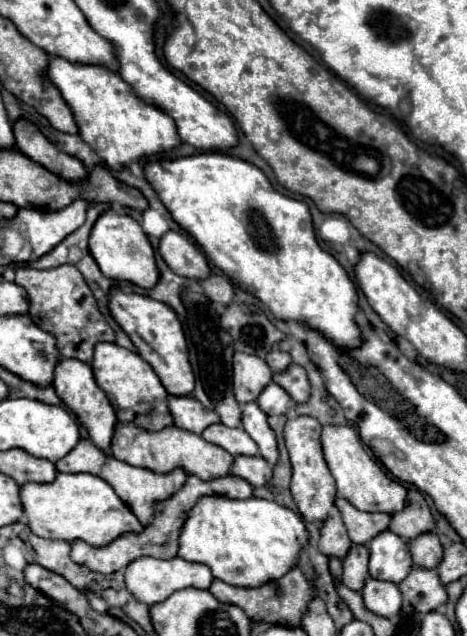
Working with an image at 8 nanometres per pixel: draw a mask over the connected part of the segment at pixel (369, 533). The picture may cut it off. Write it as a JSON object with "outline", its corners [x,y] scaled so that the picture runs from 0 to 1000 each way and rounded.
{"outline":[[[722,780],[717,796],[734,811],[739,830],[747,836],[747,846],[756,855],[786,855],[794,846],[803,846],[812,836],[833,830],[833,808],[816,805],[773,805],[756,792],[747,792],[739,783]]]}

